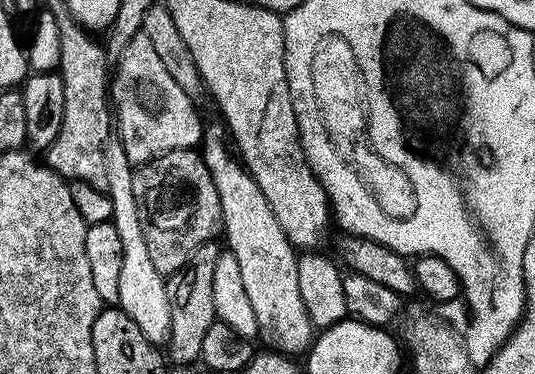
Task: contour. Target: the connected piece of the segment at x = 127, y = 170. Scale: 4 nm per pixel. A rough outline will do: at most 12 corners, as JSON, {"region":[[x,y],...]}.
{"region":[[109,157],[107,194],[122,240],[118,306],[157,344],[168,341],[165,275],[142,236],[134,166]]}

